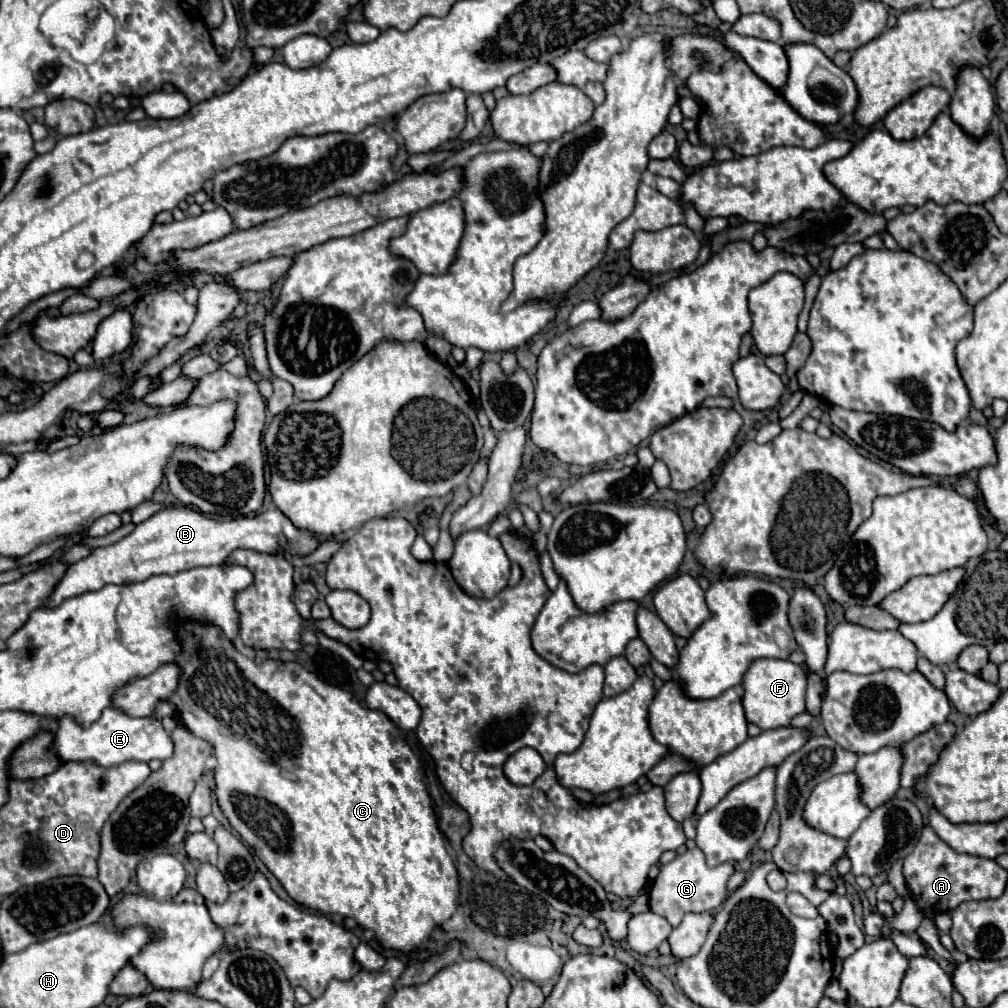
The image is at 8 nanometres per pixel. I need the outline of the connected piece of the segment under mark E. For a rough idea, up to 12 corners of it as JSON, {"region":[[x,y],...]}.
{"region":[[110,706],[90,728],[60,720],[52,752],[110,768],[166,760],[174,744],[158,718]]}

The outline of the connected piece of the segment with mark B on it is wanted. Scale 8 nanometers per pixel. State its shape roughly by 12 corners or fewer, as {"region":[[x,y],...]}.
{"region":[[166,508],[72,564],[44,608],[106,584],[222,564],[306,556],[318,540],[270,508],[212,520]]}

